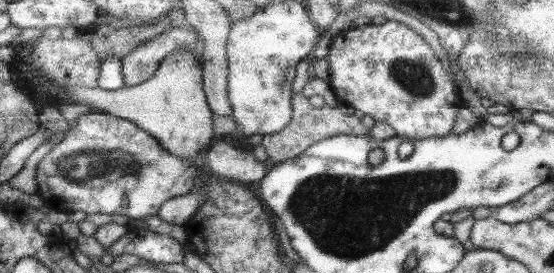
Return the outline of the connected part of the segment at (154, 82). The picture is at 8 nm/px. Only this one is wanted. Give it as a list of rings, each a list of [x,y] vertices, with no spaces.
[[[177,48],[161,59],[157,70],[147,80],[117,90],[83,86],[59,88],[38,75],[28,77],[27,80],[30,90],[47,93],[49,99],[55,99],[56,104],[87,104],[89,108],[99,109],[99,112],[137,125],[137,128],[152,136],[169,154],[177,158],[193,158],[199,161],[201,153],[216,139],[212,130],[212,112],[202,89],[201,67],[201,59],[193,52]]]

